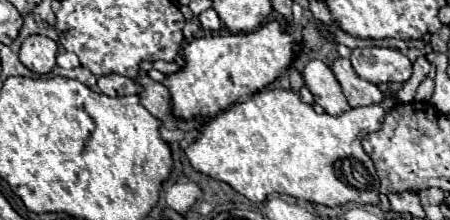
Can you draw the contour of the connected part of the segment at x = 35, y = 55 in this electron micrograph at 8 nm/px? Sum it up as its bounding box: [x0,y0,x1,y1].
[19,35,57,73]

